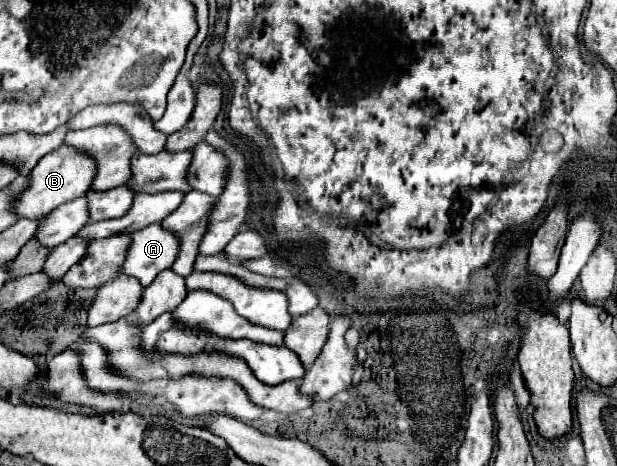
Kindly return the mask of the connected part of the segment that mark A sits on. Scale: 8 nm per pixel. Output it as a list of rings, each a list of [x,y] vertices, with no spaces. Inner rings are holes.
[[[159,222],[137,230],[131,234],[131,238],[133,242],[121,272],[135,276],[143,288],[147,288],[161,270],[173,266],[181,240],[175,232],[165,230]]]

